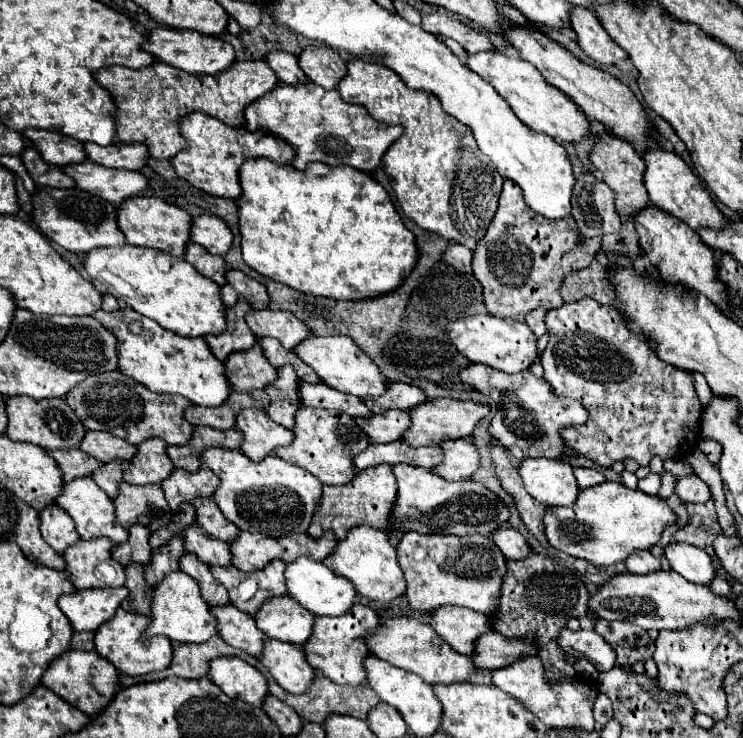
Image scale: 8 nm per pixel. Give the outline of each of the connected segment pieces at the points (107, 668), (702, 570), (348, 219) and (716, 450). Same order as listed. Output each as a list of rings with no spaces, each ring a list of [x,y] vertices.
[[[71,649],[67,653],[63,653],[59,659],[55,659],[55,663],[51,663],[51,667],[45,671],[45,675],[41,679],[41,685],[49,687],[61,699],[65,699],[73,707],[81,709],[89,717],[95,717],[101,711],[105,711],[105,707],[113,701],[113,695],[117,695],[119,671],[111,663],[107,663],[107,659],[101,659],[101,655],[97,655],[95,651],[89,653],[89,651]]]
[[[669,543],[665,549],[665,557],[669,559],[671,569],[683,575],[687,581],[711,585],[715,577],[715,565],[703,549],[687,543]]]
[[[249,159],[249,163],[245,163],[241,167],[241,197],[237,201],[239,205],[239,229],[243,235],[241,241],[241,249],[243,249],[243,259],[249,267],[253,267],[257,273],[275,279],[277,283],[285,283],[295,291],[301,293],[309,293],[309,295],[321,295],[321,297],[331,297],[331,299],[343,299],[343,301],[357,301],[357,299],[369,299],[369,297],[377,297],[377,295],[387,295],[389,291],[395,291],[413,271],[413,267],[417,265],[419,259],[419,251],[417,251],[417,243],[415,243],[415,235],[403,225],[399,213],[395,211],[391,197],[387,195],[387,191],[367,173],[357,171],[355,167],[331,167],[325,163],[311,163],[305,171],[297,171],[295,167],[287,167],[287,165],[277,165],[269,159]]]
[[[701,439],[701,441],[699,441],[699,449],[707,455],[707,459],[709,459],[713,465],[719,463],[719,457],[721,457],[721,445],[719,445],[719,443],[715,443],[713,439]]]

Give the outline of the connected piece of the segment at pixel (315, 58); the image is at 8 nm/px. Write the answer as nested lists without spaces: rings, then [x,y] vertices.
[[[329,46],[305,47],[299,55],[299,67],[313,83],[325,89],[335,89],[347,71],[343,57]]]

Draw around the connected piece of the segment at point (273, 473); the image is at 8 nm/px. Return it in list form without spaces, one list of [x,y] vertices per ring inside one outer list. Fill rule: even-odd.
[[[207,449],[203,455],[203,465],[207,465],[219,479],[221,485],[217,487],[213,499],[217,501],[219,509],[223,511],[223,515],[235,523],[239,529],[249,531],[249,533],[265,533],[269,537],[285,537],[289,533],[307,533],[309,523],[317,511],[317,503],[321,503],[321,495],[323,495],[323,483],[313,477],[309,471],[283,461],[281,457],[269,455],[267,459],[255,463],[251,459],[247,459],[245,455],[241,455],[239,449]]]

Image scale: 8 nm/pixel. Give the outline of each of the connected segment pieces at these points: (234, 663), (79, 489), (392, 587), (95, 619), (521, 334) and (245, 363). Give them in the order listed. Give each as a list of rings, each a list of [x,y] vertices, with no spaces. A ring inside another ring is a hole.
[[[219,657],[209,663],[211,681],[221,687],[221,691],[233,699],[243,699],[253,707],[261,707],[263,699],[269,695],[265,675],[239,657]]]
[[[81,477],[75,481],[65,483],[63,487],[63,495],[57,499],[57,505],[63,507],[75,521],[77,533],[81,535],[81,539],[95,539],[95,537],[109,537],[115,543],[127,543],[127,529],[123,529],[121,525],[115,525],[115,511],[113,511],[113,501],[105,495],[105,491],[101,491],[97,487],[97,483],[93,483],[91,477]]]
[[[361,525],[355,527],[353,531],[347,533],[345,539],[341,539],[337,543],[337,549],[325,559],[325,565],[335,571],[337,575],[347,577],[357,593],[361,597],[367,597],[371,601],[381,601],[387,603],[399,595],[405,593],[405,575],[397,563],[397,549],[395,545],[389,541],[389,537],[369,525]]]
[[[103,587],[77,591],[59,599],[59,609],[67,615],[75,631],[91,631],[113,619],[113,613],[129,597],[127,587]]]
[[[473,315],[459,319],[447,327],[451,343],[473,363],[483,363],[493,369],[505,371],[505,373],[519,373],[531,367],[533,361],[539,359],[537,349],[537,337],[529,329],[529,325],[523,321],[513,319],[497,319],[493,315]]]
[[[253,345],[247,351],[235,351],[225,361],[227,377],[235,391],[257,391],[265,389],[273,379],[277,379],[277,369],[273,369],[263,351],[261,345]]]

